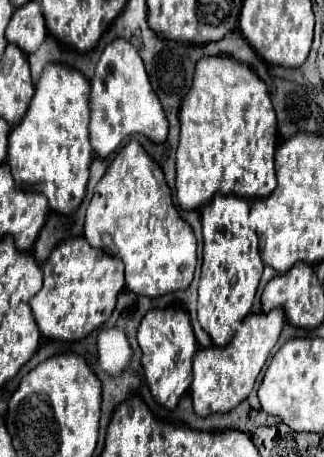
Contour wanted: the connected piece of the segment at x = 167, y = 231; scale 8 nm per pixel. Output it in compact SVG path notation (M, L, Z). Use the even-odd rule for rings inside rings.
M137 140L127 142L117 152L105 176L95 186L95 194L87 208L85 238L93 248L101 248L123 262L125 288L135 294L157 298L167 292L185 290L193 280L195 266L197 266L197 240L193 236L191 226L179 216L177 208L173 206L171 190L165 182L161 168L147 156L147 152L141 148Z

